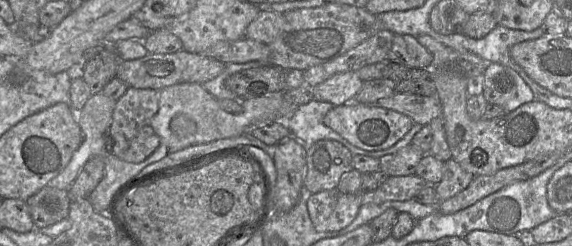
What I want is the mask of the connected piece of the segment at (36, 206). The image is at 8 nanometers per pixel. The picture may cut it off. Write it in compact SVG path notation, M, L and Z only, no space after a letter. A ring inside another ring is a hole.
M50 187L41 188L26 201L34 229L42 229L60 222L69 215L69 191Z

